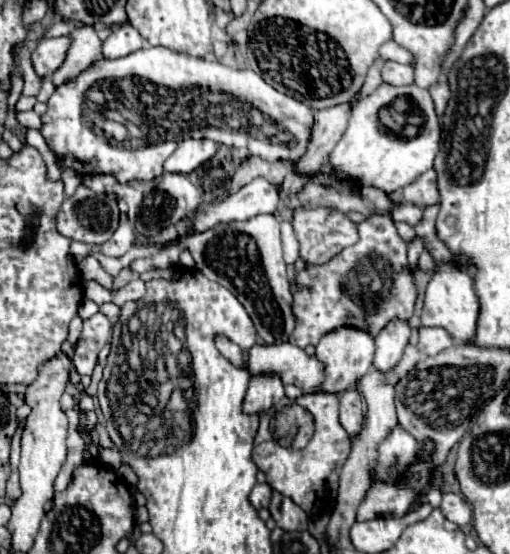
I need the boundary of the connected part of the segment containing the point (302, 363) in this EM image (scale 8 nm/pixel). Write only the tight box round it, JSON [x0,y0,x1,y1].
[214,335,324,393]

